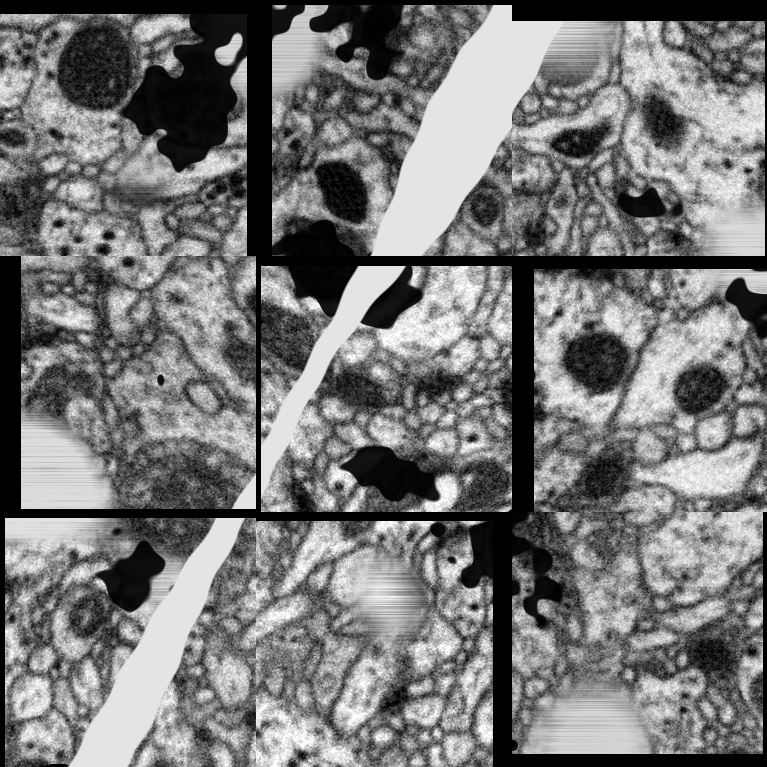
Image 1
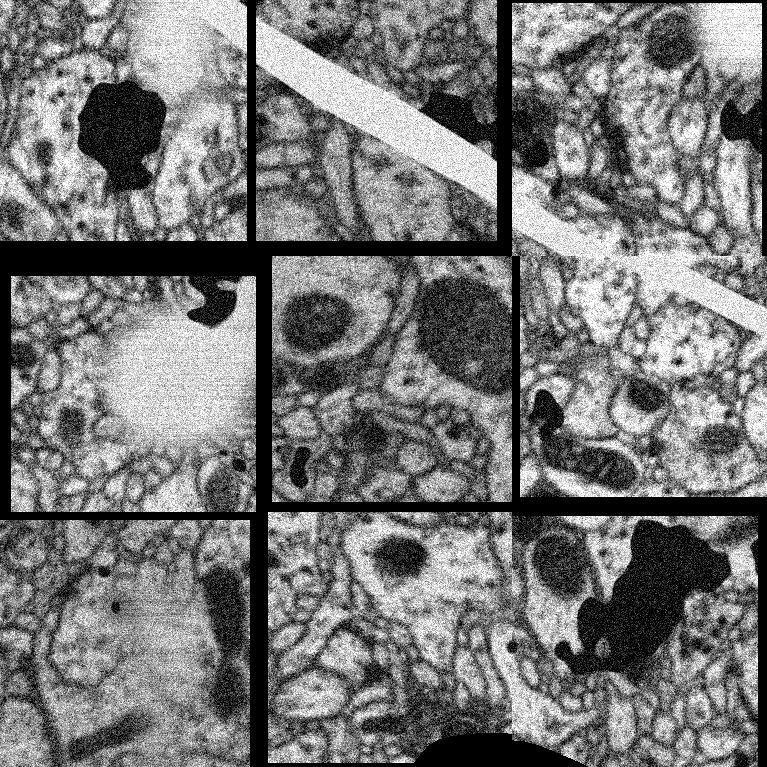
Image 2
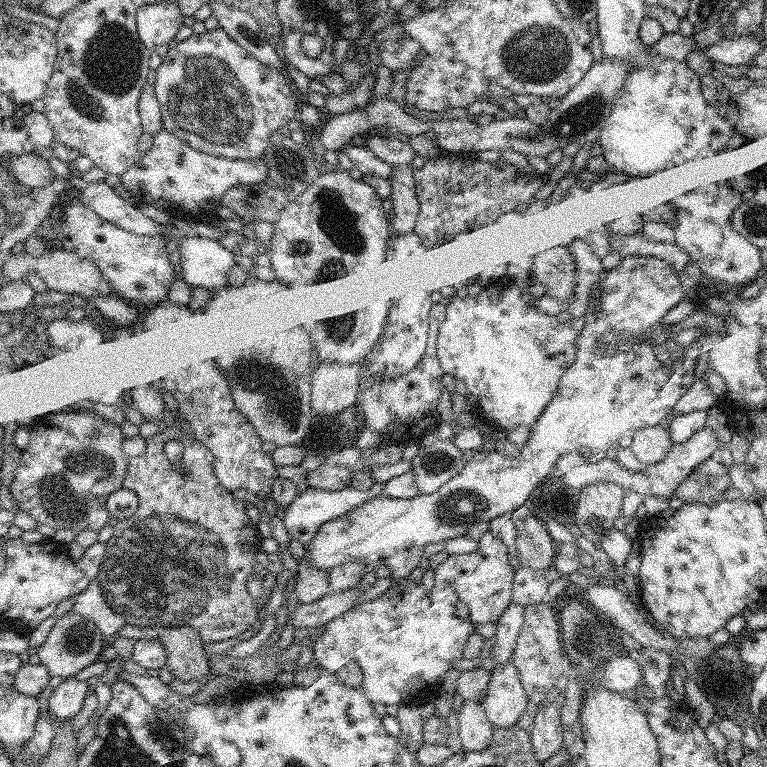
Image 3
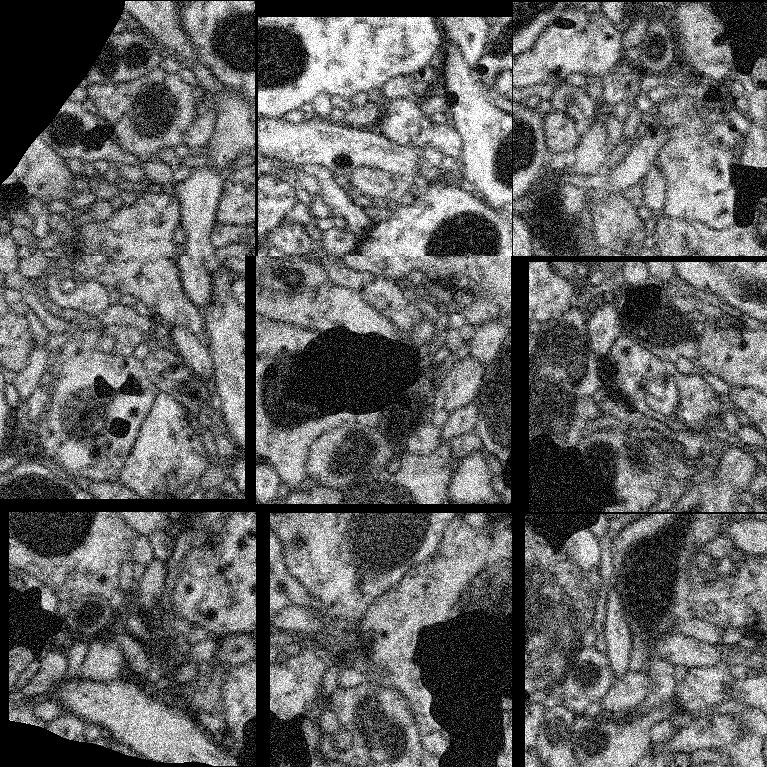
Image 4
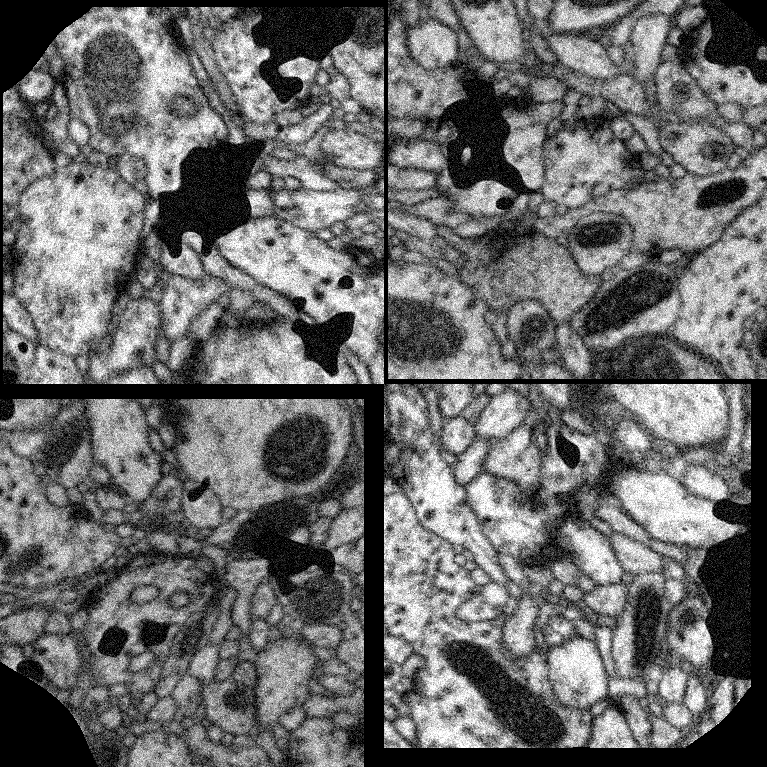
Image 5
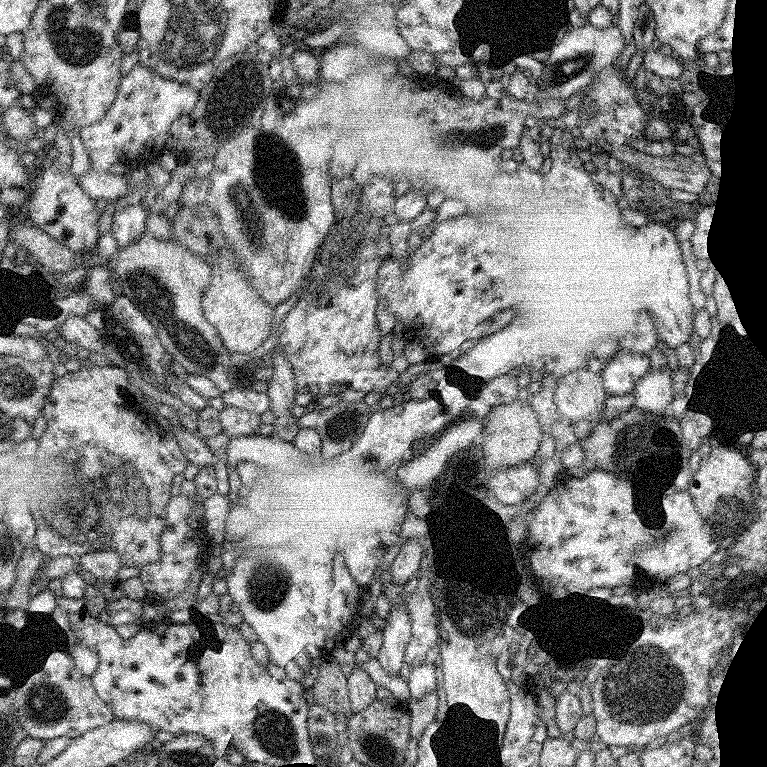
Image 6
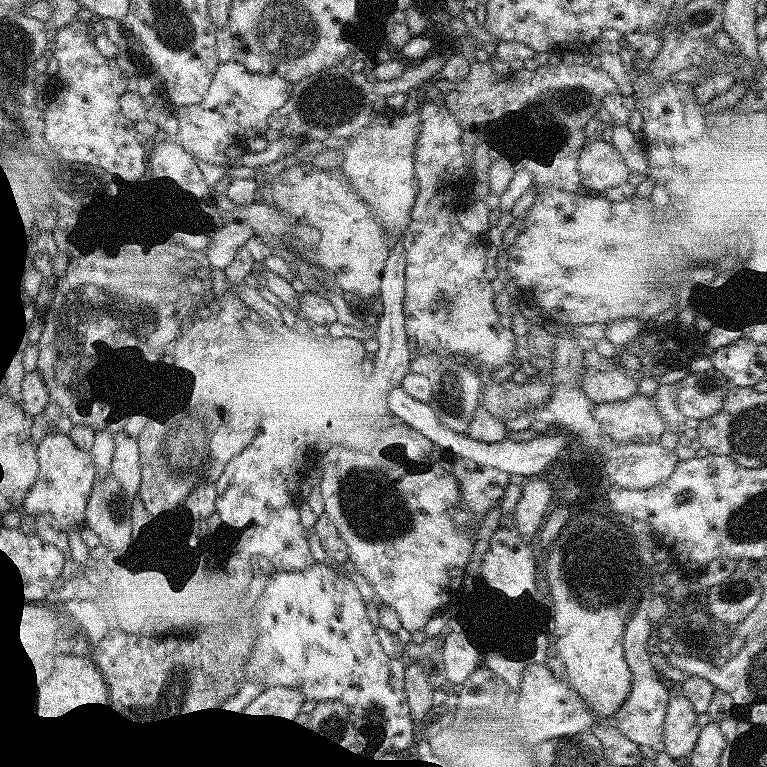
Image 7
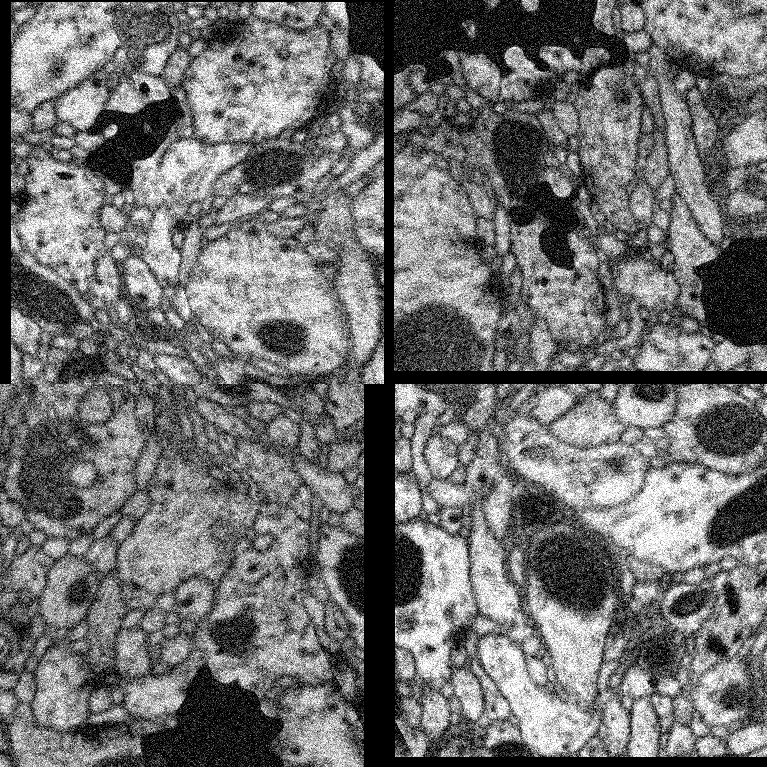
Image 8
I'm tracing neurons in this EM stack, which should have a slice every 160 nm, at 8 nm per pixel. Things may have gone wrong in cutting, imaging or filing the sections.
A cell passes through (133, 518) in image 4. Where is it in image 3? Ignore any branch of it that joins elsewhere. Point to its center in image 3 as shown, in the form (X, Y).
(149, 110)

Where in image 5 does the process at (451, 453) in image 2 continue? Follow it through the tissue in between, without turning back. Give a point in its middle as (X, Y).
(455, 393)

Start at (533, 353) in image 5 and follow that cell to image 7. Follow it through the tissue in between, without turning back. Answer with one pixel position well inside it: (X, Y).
(609, 387)

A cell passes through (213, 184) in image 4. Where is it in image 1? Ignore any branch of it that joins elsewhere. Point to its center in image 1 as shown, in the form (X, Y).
(560, 206)

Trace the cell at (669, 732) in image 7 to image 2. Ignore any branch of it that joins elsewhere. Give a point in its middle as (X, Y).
(621, 728)

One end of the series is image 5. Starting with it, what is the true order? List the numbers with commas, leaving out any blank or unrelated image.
5, 2, 8, 7, 6, 3, 1, 4

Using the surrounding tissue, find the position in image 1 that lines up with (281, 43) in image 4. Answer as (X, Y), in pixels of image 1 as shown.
(679, 132)

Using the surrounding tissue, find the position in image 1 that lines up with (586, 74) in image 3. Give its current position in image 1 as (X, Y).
(611, 77)

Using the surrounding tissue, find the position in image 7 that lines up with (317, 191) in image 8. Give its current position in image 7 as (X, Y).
(366, 124)

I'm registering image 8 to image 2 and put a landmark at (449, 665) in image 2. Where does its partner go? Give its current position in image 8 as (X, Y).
(446, 678)

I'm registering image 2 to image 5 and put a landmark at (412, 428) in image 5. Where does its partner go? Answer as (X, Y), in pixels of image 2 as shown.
(384, 425)

